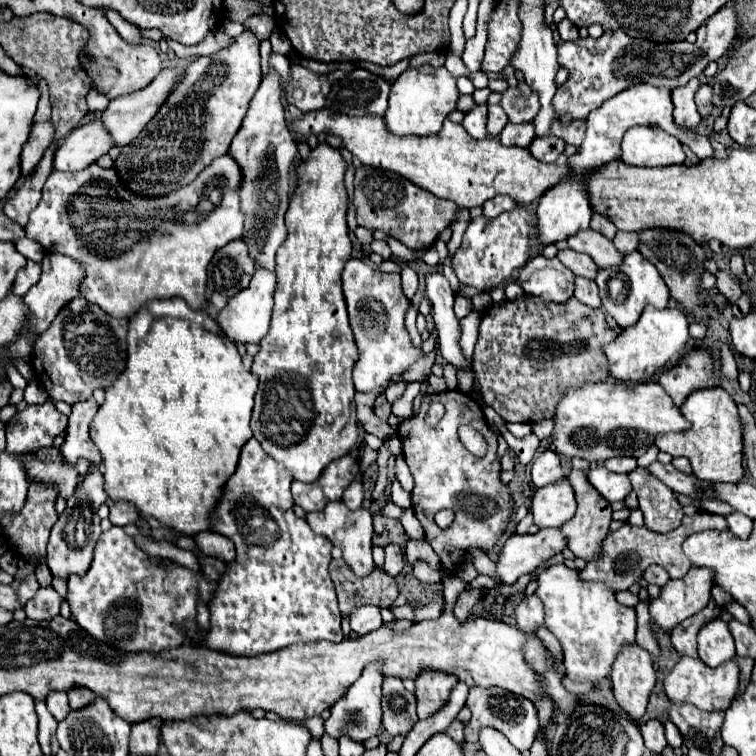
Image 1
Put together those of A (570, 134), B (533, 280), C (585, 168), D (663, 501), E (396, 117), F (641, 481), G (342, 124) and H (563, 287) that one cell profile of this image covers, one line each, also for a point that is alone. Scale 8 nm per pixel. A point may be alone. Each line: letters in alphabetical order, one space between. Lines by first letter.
A
B H
C
D F
E
G

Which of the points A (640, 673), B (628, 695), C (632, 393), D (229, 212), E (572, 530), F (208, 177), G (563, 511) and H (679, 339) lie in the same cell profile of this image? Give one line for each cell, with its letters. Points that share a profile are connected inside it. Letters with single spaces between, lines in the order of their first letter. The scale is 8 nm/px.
A B
C
D F
E
G
H

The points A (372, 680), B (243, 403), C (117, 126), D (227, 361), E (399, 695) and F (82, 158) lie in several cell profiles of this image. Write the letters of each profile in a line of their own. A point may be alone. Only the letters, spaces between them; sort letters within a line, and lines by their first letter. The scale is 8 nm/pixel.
A
B D
C
E
F

